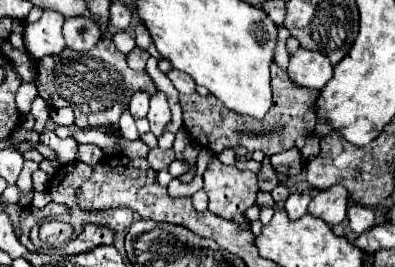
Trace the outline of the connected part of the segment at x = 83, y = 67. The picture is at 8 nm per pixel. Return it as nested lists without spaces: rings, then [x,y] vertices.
[[[102,38],[90,52],[74,52],[64,48],[56,56],[44,56],[38,62],[36,76],[38,96],[44,98],[50,106],[70,106],[76,116],[78,128],[106,128],[118,122],[124,112],[132,90],[156,92],[156,86],[148,72],[134,72],[126,64],[126,54],[122,54],[114,42]]]

